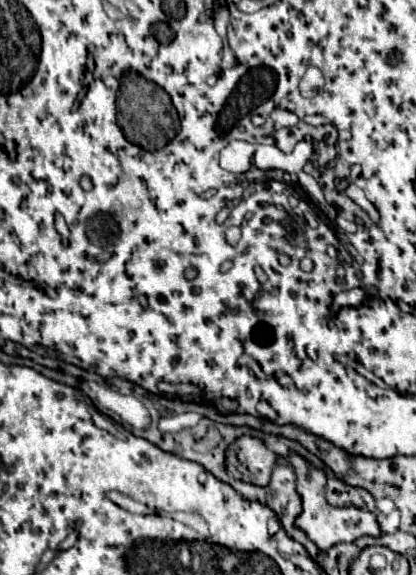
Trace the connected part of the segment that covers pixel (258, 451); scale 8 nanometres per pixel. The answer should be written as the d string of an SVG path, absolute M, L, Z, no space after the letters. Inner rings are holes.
M244 435L226 451L226 471L244 483L266 487L278 455L272 453L260 439Z

